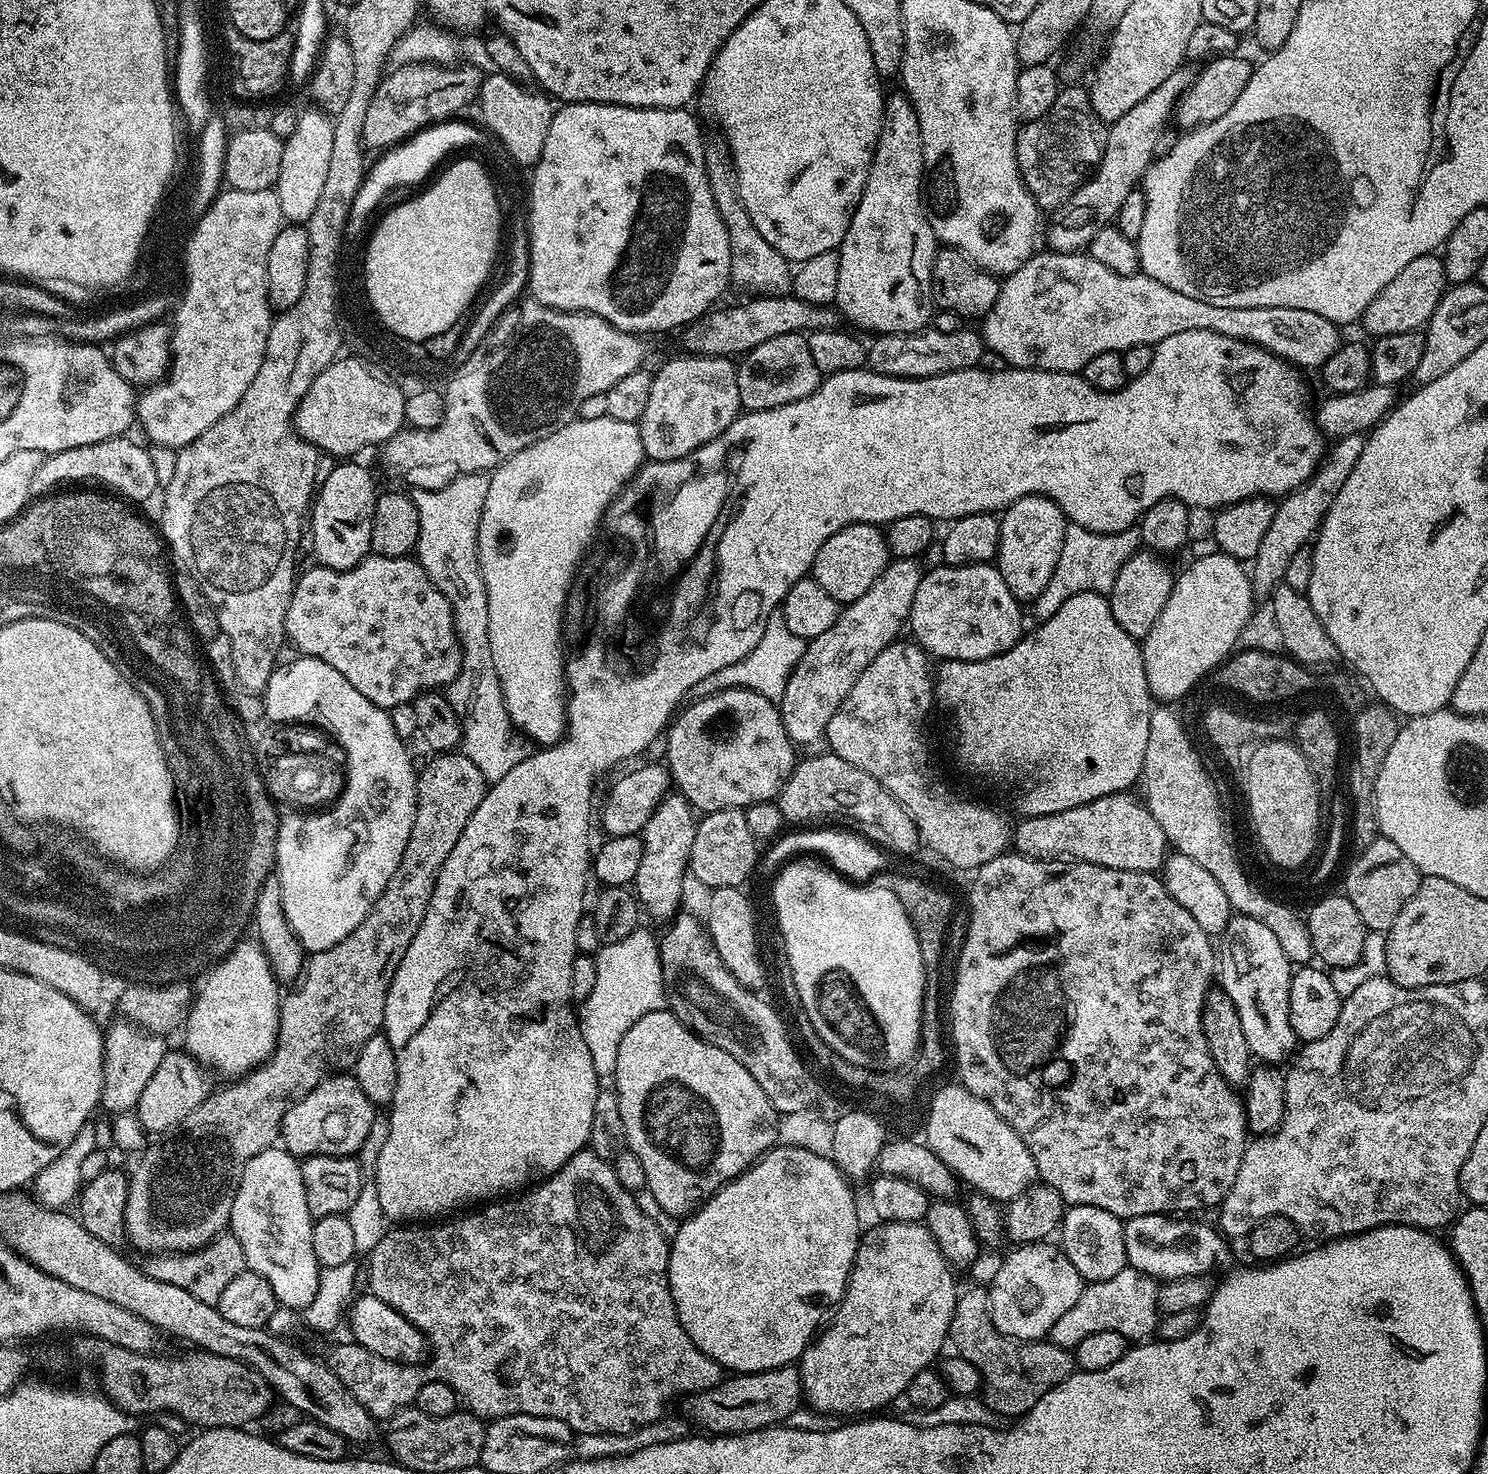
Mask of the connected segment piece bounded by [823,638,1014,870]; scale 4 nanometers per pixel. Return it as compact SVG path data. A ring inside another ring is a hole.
M904 638L897 639L895 642L886 646L886 650L882 650L882 654L878 654L878 658L874 658L874 662L870 662L870 666L866 666L866 670L862 670L862 674L858 674L858 682L854 682L854 686L850 686L850 694L846 694L846 698L842 702L842 706L838 706L838 710L834 714L834 718L830 718L830 722L824 727L823 739L828 740L831 755L838 758L846 758L846 762L850 762L850 766L858 766L858 770L866 770L866 774L870 774L870 778L874 778L874 782L878 782L883 788L900 803L910 814L913 822L916 823L916 829L920 835L920 844L928 847L936 856L941 856L946 863L952 868L969 868L975 870L980 868L986 862L990 862L996 856L1005 855L1009 851L1010 845L1014 840L1014 824L1008 821L1002 813L996 808L991 808L988 804L979 804L976 800L967 800L964 796L959 796L942 777L936 773L936 768L932 765L932 752L928 749L928 736L924 733L924 727L928 724L928 715L934 709L934 664L930 659L929 653L925 652L919 644L909 642L907 644Z

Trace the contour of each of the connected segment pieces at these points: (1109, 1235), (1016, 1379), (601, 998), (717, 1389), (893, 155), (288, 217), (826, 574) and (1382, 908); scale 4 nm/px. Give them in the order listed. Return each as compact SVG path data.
M1071 1205L1065 1211L1064 1220L1058 1229L1058 1240L1066 1258L1074 1262L1074 1270L1078 1270L1085 1282L1114 1278L1114 1274L1118 1274L1118 1270L1125 1268L1128 1263L1124 1221L1110 1214L1110 1210L1098 1210L1098 1206Z
M981 1286L981 1288L968 1288L965 1292L963 1289L957 1295L954 1318L950 1322L948 1338L951 1347L956 1347L953 1349L958 1355L966 1361L972 1362L978 1368L983 1384L982 1399L984 1404L1000 1418L1002 1416L1019 1418L1026 1415L1034 1406L1034 1402L1038 1402L1038 1398L1042 1398L1042 1394L1046 1394L1046 1390L1054 1390L1054 1386L1058 1386L1063 1380L1070 1378L1078 1368L1076 1357L1069 1349L1051 1343L1047 1339L1011 1340L1009 1336L1003 1336L992 1321L990 1298L988 1297L987 1287L984 1286Z
M638 927L626 934L626 938L604 944L595 953L598 975L594 990L590 990L590 998L586 998L578 1008L578 1023L582 1038L586 1038L586 1047L590 1050L594 1074L604 1082L611 1081L616 1075L622 1034L626 1034L638 1018L646 1018L646 1014L651 1012L663 1012L666 1008L660 947L657 937L652 937L646 928Z
M787 1364L765 1372L745 1372L721 1379L719 1384L704 1392L687 1397L687 1419L693 1425L701 1424L708 1434L735 1434L757 1432L763 1428L783 1425L802 1407L804 1387L799 1367Z
M897 90L893 96L891 93L885 99L882 130L878 134L870 174L866 178L862 198L854 210L854 218L846 230L846 238L838 249L840 265L835 307L843 319L845 316L850 323L865 328L866 331L872 332L871 334L919 332L929 327L934 315L932 267L938 251L938 241L922 199L922 185L925 180L924 147L918 126L918 114L910 97Z
M312 106L309 112L300 112L294 134L284 141L282 170L278 170L278 182L274 191L278 194L278 206L282 206L285 221L303 225L314 214L322 185L326 182L326 169L330 166L330 153L334 150L334 120L329 113Z
M851 524L822 542L822 550L818 550L814 558L810 576L818 582L818 586L822 586L822 590L826 590L826 594L830 594L830 598L847 606L862 598L862 594L866 594L866 590L874 586L889 562L884 532L874 524Z
M1378 838L1374 842L1363 845L1360 857L1348 868L1344 876L1343 895L1354 902L1354 910L1358 910L1358 918L1362 918L1365 929L1368 932L1382 932L1387 934L1394 926L1394 918L1402 914L1402 906L1414 898L1414 894L1420 889L1422 874L1394 846L1394 842Z

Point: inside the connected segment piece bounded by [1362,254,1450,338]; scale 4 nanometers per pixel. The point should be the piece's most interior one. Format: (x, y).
(1406, 305)

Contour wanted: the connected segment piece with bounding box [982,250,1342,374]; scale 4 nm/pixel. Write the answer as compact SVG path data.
M1043 251L1033 254L1017 272L1001 283L994 306L982 320L985 349L1002 354L1013 368L1080 374L1086 362L1090 362L1090 358L1098 358L1098 354L1123 354L1130 346L1154 346L1162 342L1162 338L1170 338L1170 334L1182 334L1182 330L1214 330L1218 334L1226 334L1226 338L1256 344L1302 370L1319 370L1342 343L1338 325L1322 318L1322 314L1314 314L1314 310L1294 310L1294 306L1214 306L1210 302L1190 298L1190 294L1178 294L1178 290L1170 290L1170 286L1162 286L1162 282L1143 274L1114 274L1110 266L1102 266L1102 262L1087 254Z

